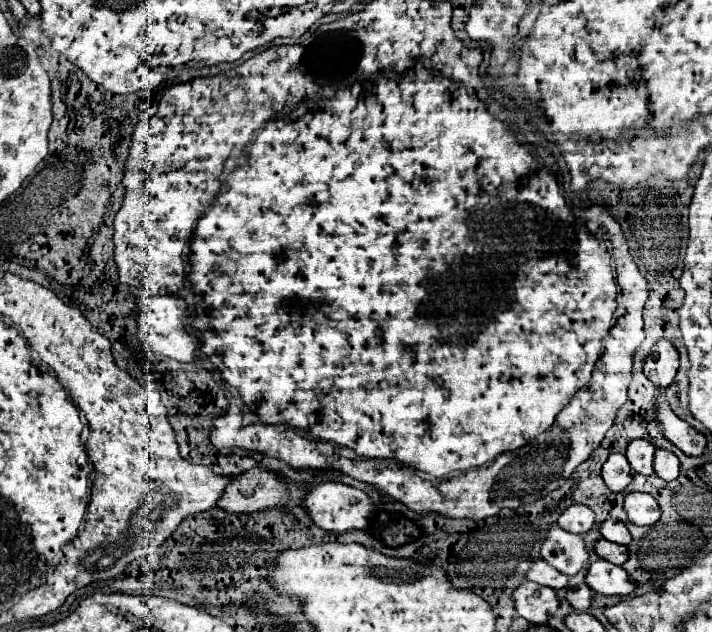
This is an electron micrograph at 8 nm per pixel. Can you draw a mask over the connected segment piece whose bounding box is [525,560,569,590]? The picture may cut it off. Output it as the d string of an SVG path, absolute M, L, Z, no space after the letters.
M537 560L537 562L529 568L529 572L525 574L525 578L531 580L531 582L537 582L537 584L541 584L541 586L549 586L549 588L553 588L553 590L565 588L565 586L567 586L567 580L569 580L565 574L553 570L545 560Z

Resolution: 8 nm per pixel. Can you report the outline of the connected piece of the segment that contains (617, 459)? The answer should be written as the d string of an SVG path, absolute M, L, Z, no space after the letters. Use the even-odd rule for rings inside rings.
M611 454L609 460L603 464L601 476L603 476L607 488L613 492L623 492L633 480L629 462L623 454Z

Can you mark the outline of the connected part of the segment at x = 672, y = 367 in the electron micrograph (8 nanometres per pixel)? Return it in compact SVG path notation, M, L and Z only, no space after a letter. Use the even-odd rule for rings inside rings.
M661 338L653 344L645 364L643 364L643 374L659 388L667 388L675 374L677 374L677 368L679 368L679 352L677 348Z

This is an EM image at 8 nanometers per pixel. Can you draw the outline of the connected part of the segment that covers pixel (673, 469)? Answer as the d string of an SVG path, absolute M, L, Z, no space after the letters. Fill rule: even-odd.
M657 448L655 458L653 458L653 470L655 476L661 480L675 480L679 476L679 458L665 448Z

